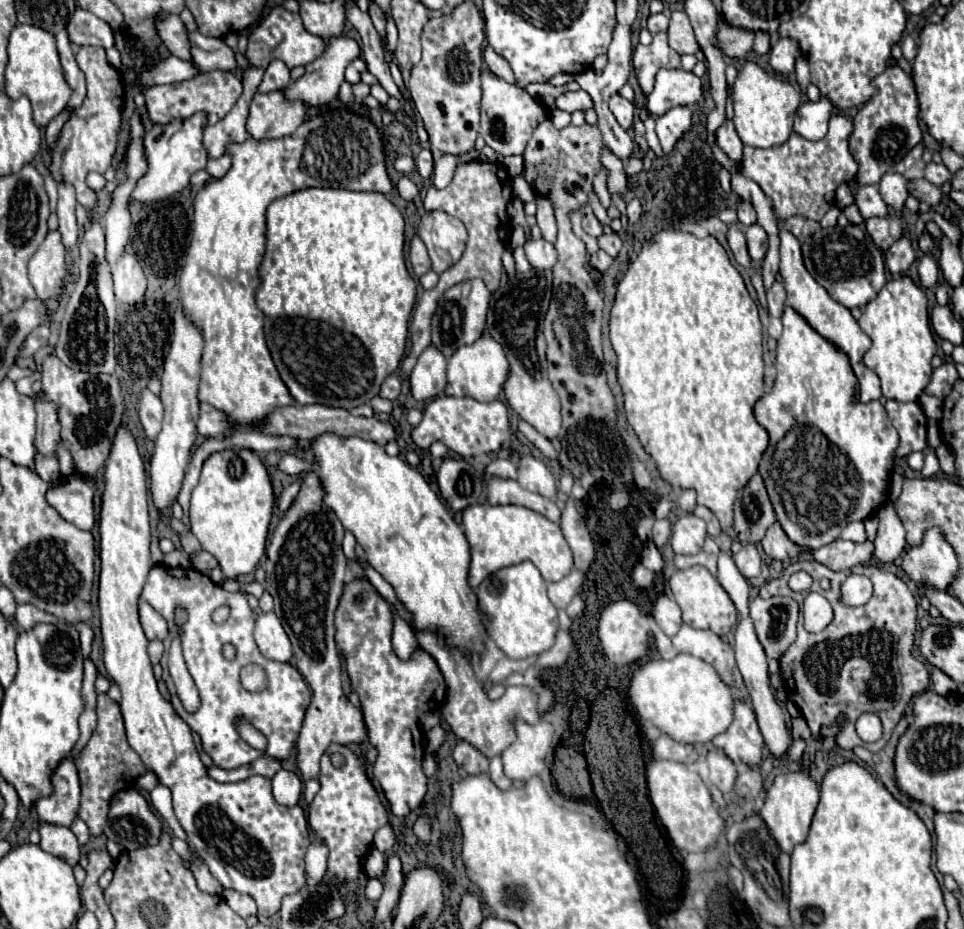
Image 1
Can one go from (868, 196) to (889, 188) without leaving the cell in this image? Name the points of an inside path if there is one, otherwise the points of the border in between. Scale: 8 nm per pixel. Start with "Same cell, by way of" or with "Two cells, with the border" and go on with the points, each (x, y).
Two cells, with the border (878, 185), (880, 195), (882, 196), (882, 199), (886, 202), (886, 205), (888, 205), (888, 207), (892, 210), (892, 213)

